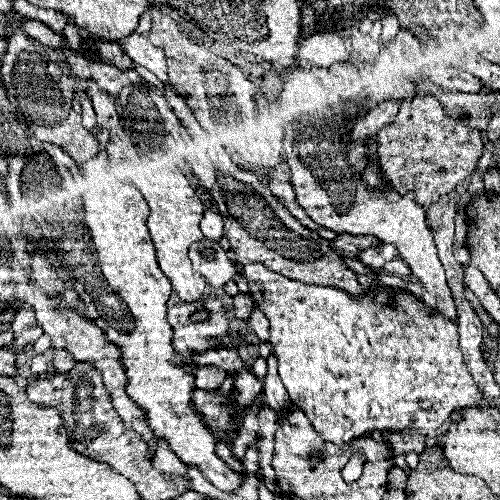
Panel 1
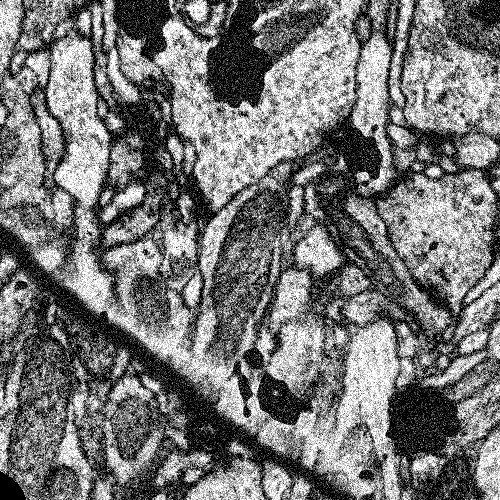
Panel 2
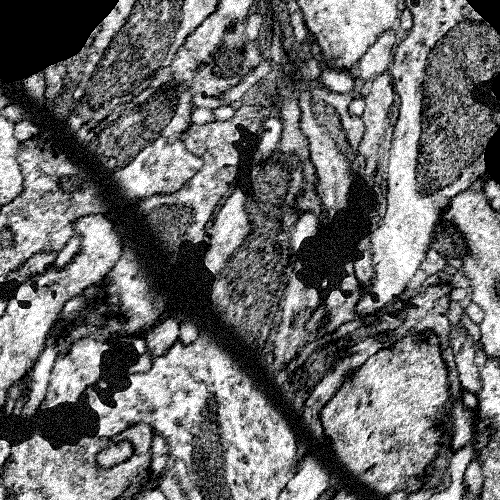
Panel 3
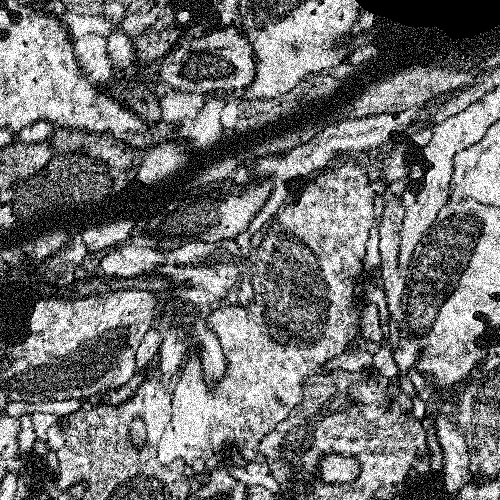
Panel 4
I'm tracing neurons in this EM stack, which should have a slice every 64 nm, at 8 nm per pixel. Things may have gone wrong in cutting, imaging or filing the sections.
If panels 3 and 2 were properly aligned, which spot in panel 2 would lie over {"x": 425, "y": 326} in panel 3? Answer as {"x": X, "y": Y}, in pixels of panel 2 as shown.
{"x": 441, "y": 309}

